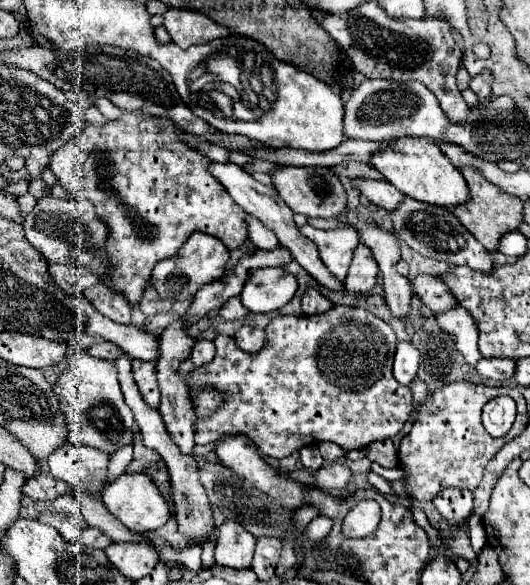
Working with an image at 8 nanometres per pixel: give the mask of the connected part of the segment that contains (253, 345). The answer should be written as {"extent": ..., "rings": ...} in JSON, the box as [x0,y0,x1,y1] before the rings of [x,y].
{"extent":[234,324,266,352],"rings":[[[244,324],[236,334],[234,334],[236,344],[244,350],[244,352],[258,352],[266,340],[266,334],[262,328],[254,328]]]}

